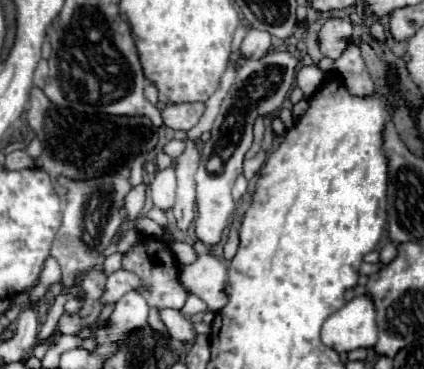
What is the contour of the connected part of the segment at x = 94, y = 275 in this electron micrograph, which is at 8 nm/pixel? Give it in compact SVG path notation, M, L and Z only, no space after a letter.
M119 168L111 176L103 176L103 180L91 180L91 184L75 184L67 180L67 196L65 196L65 210L63 210L63 224L53 240L49 256L55 258L63 272L63 284L69 286L79 272L85 272L81 282L81 290L87 292L87 300L83 310L77 316L63 316L59 322L59 330L63 334L75 334L81 326L91 326L97 322L101 306L99 296L103 292L107 276L103 274L103 250L109 246L113 234L121 224L119 208L123 206L125 194L131 190L129 182L129 168Z

